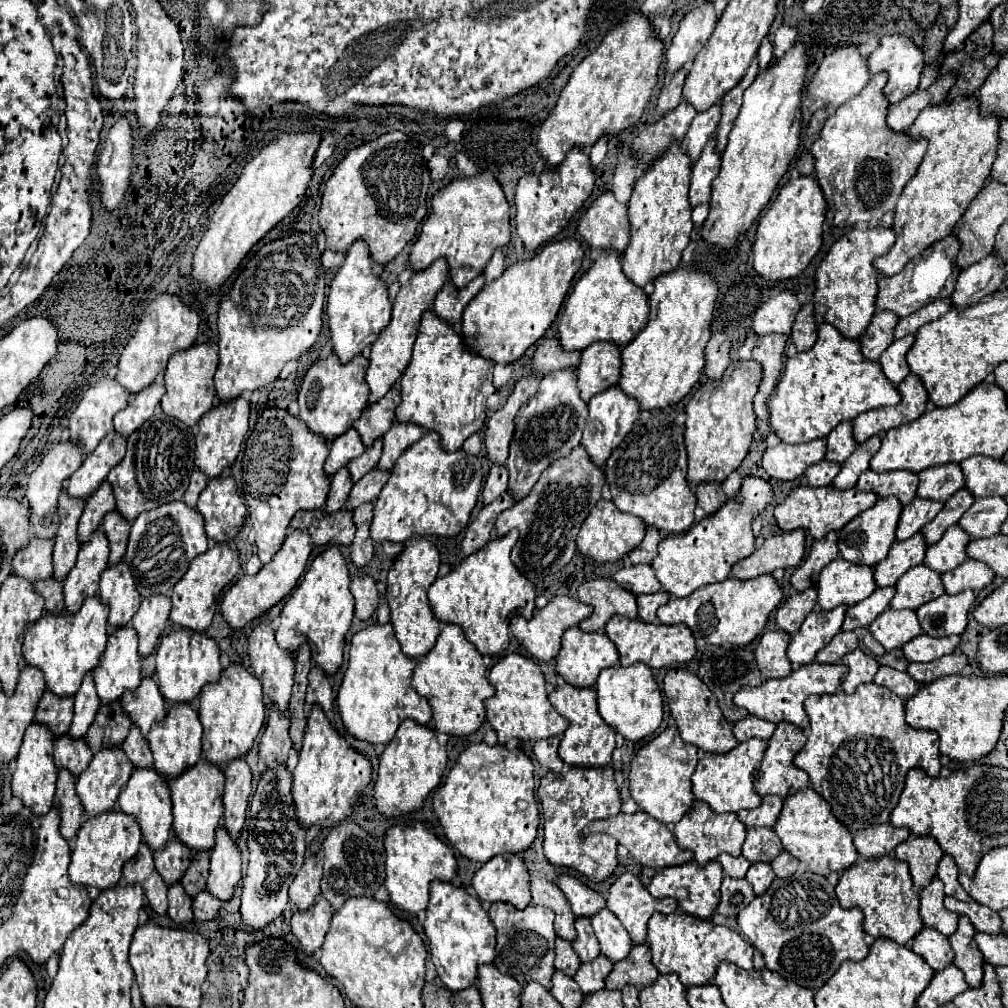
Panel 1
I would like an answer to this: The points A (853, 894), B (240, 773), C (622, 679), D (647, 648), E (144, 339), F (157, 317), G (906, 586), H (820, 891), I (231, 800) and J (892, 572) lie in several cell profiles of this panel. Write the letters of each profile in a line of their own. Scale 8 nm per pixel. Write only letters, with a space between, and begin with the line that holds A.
A
B I
C
D
E F
G
H
J

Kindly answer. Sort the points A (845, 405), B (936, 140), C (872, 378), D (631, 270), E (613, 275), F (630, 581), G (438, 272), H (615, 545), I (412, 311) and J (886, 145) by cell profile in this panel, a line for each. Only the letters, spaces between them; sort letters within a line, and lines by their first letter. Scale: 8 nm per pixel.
A C
B
D
E
F
G I
H
J

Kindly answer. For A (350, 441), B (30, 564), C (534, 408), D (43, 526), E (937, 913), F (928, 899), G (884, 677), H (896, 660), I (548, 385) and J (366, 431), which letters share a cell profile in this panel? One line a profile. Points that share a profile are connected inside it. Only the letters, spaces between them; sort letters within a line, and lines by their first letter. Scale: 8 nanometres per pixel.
A
B
C I
D
E F
G
H
J

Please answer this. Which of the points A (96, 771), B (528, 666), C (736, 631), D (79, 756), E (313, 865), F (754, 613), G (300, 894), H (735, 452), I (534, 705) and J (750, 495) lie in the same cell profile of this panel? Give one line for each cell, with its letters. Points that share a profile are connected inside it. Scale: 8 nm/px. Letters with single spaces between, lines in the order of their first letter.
A
B I
C F
D
E G
H
J

